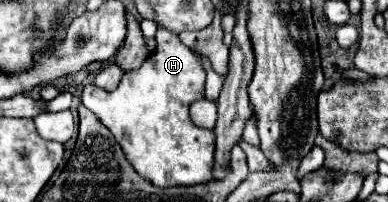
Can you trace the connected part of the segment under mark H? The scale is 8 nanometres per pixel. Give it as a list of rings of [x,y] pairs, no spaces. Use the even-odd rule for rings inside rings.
[[[158,26],[156,32],[156,50],[146,58],[146,62],[136,70],[122,76],[120,86],[112,92],[100,90],[94,84],[84,86],[82,102],[88,110],[92,110],[100,122],[114,134],[118,144],[124,150],[124,156],[132,164],[132,168],[152,182],[154,186],[192,186],[192,184],[206,184],[214,180],[214,132],[198,128],[192,124],[188,108],[192,102],[204,98],[204,84],[206,84],[206,70],[202,66],[200,56],[182,44],[180,36],[170,32],[164,26]]]

